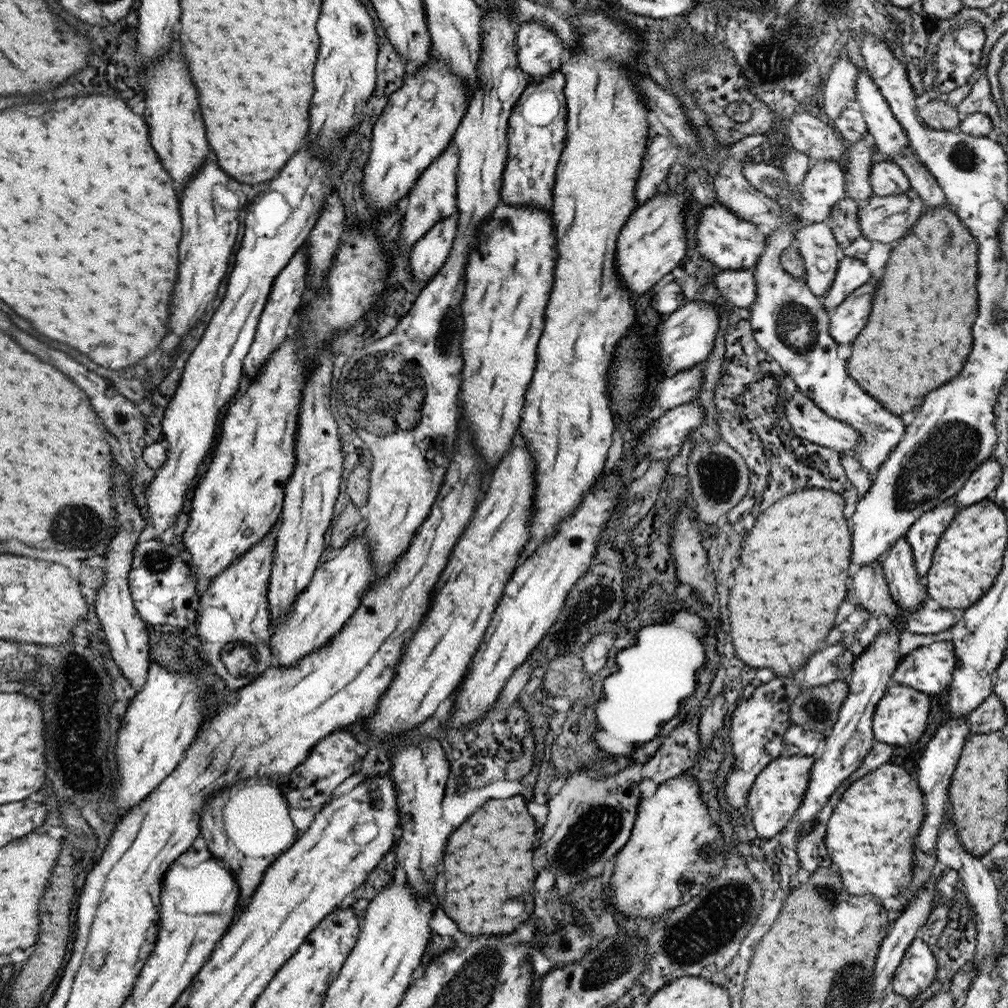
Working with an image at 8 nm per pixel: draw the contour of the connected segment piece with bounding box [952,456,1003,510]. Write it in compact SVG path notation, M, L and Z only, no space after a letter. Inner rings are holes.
M990 456L969 476L962 488L952 498L958 510L988 499L1002 478L1002 464Z

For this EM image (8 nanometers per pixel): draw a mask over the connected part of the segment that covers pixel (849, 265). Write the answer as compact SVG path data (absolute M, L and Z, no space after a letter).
M841 256L834 280L826 295L820 297L825 310L841 305L860 286L872 280L872 276L870 268L861 259Z

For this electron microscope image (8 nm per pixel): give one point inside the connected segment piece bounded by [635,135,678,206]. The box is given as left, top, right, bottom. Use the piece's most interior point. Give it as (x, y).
(660, 155)

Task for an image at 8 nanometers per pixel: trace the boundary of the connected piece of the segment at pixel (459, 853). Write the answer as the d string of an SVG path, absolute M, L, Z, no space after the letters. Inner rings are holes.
M522 796L488 800L460 828L456 828L448 838L448 844L454 846L446 846L444 850L446 894L439 904L442 902L444 912L452 920L460 922L460 932L474 937L504 934L514 932L524 920L528 920L536 876L532 864L536 840L536 820L528 814ZM506 904L510 910L506 910Z

